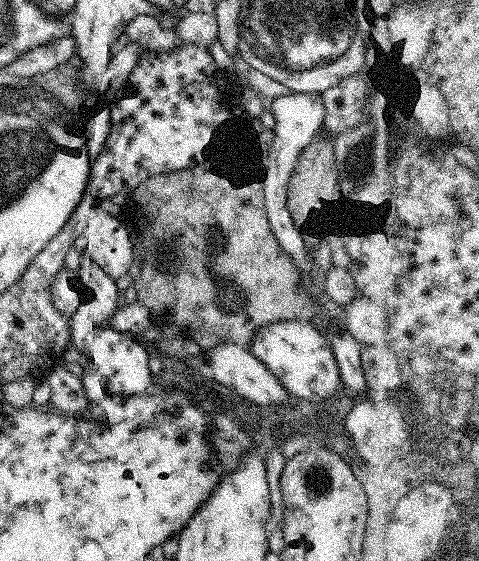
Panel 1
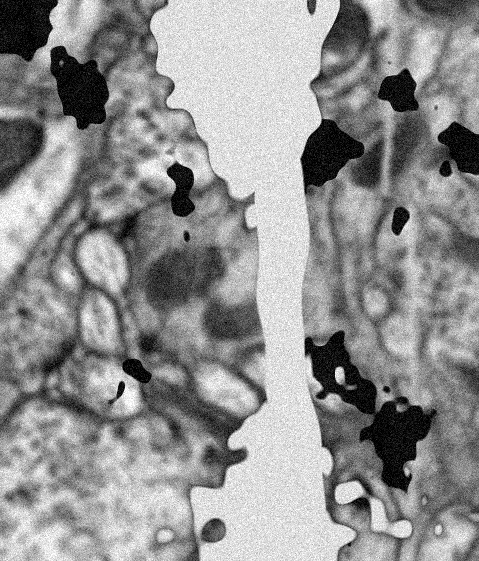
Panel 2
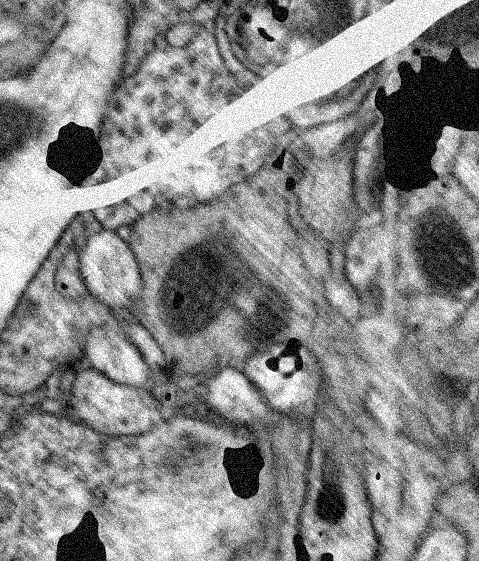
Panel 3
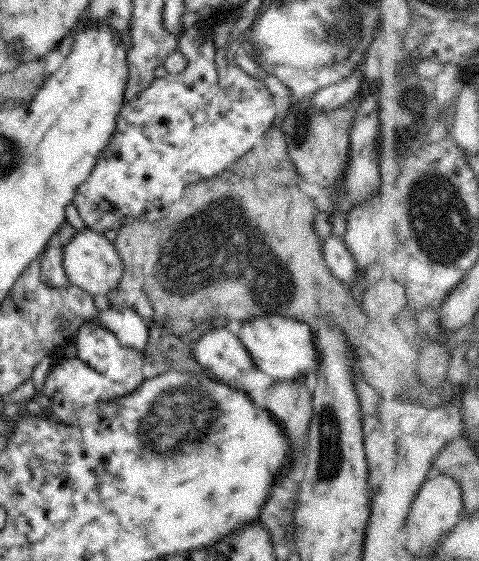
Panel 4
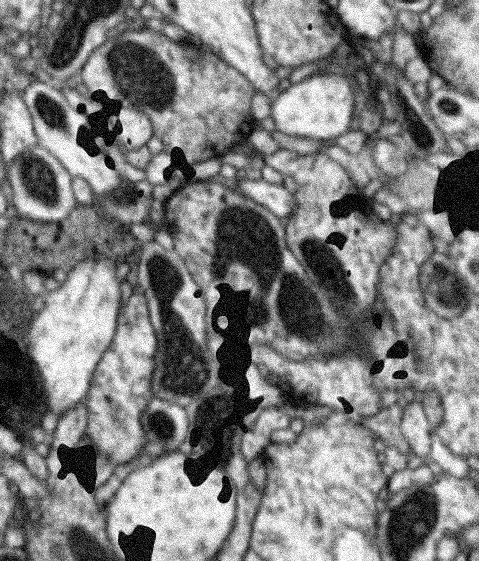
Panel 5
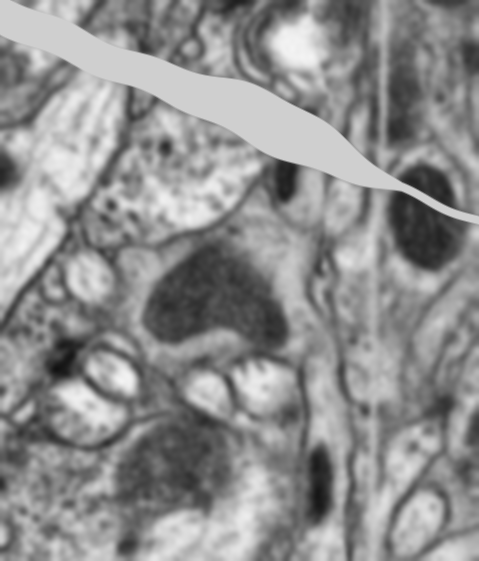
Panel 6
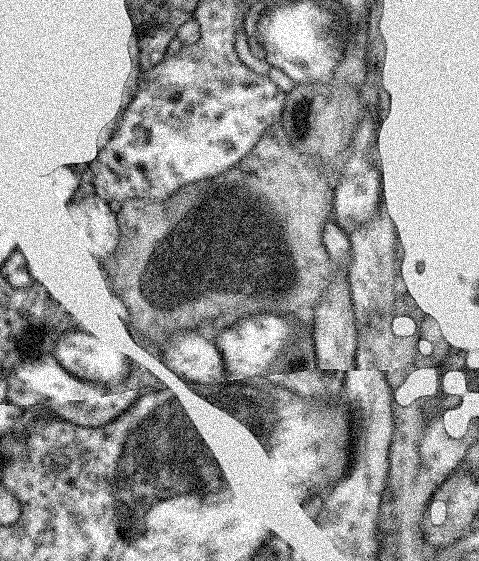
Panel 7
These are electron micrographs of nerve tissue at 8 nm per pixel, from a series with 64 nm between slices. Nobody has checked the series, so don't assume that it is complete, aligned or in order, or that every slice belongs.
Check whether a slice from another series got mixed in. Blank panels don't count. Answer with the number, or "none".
5

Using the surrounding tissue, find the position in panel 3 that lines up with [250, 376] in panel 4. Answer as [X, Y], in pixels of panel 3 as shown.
[252, 409]

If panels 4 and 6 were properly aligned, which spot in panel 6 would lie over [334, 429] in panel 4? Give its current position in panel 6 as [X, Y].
[324, 476]

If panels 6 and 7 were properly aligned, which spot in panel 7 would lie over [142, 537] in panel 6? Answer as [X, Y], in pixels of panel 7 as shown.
[137, 525]

